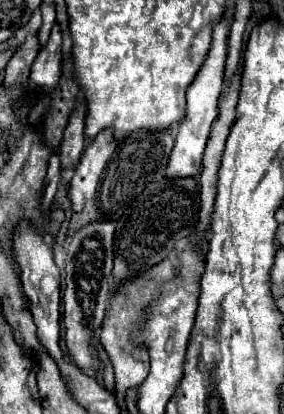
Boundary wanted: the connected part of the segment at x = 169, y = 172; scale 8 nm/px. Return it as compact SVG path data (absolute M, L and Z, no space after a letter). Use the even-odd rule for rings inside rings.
M220 21L214 27L214 35L212 35L212 47L208 51L208 57L204 61L204 67L200 69L200 73L196 75L196 79L192 81L192 85L188 87L186 93L186 119L178 125L178 135L176 135L176 143L170 155L170 163L166 169L166 177L168 179L176 179L176 177L196 177L202 171L202 155L204 155L204 147L210 135L210 125L214 121L214 117L218 115L218 97L222 93L224 87L224 63L226 63L226 39L228 39L228 29L226 25Z

